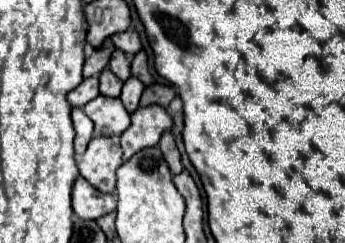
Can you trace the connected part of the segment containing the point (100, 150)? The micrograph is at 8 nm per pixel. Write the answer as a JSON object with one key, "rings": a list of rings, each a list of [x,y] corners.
{"rings":[[[97,136],[89,142],[87,152],[77,164],[79,174],[99,192],[115,192],[115,170],[123,164],[123,152],[117,138]]]}

